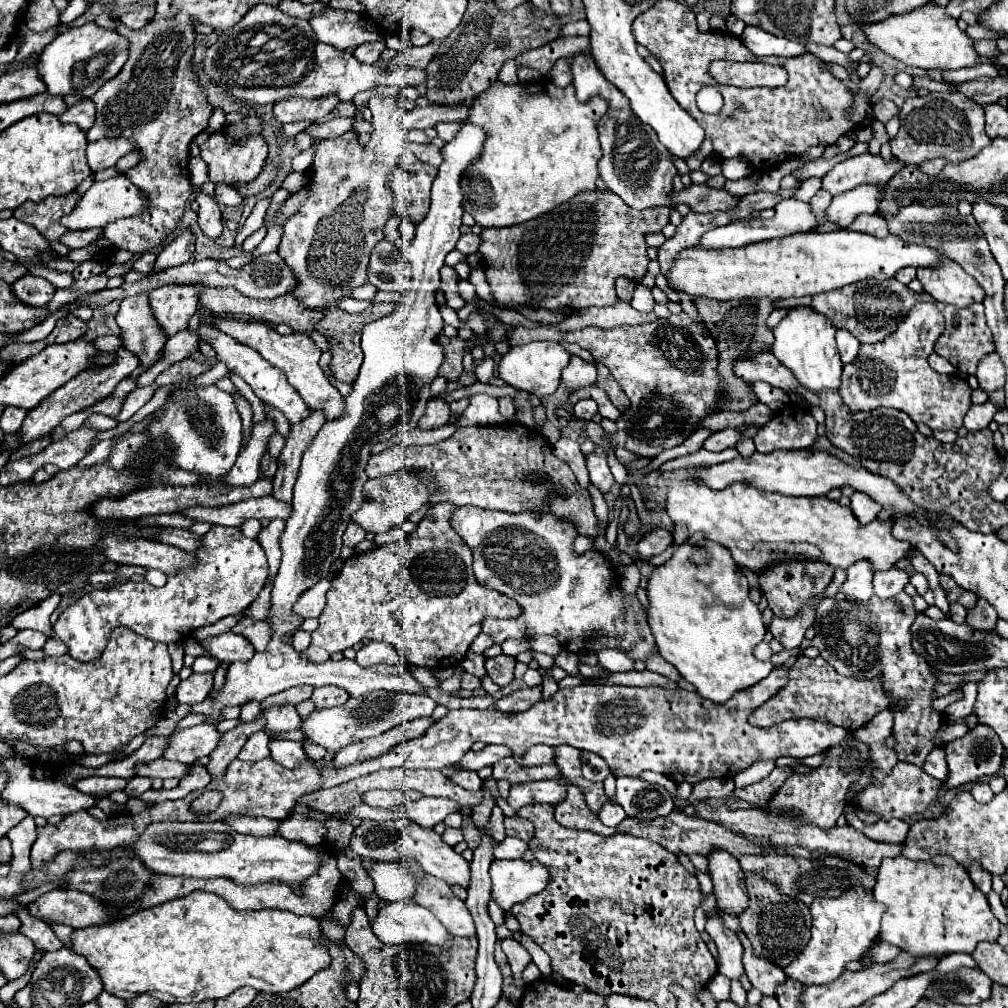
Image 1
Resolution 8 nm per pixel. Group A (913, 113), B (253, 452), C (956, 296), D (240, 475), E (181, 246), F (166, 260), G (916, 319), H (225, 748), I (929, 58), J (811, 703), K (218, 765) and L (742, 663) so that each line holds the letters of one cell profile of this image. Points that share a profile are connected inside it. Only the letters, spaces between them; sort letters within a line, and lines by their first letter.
A
B D
C
E F
G
H K
I
J
L

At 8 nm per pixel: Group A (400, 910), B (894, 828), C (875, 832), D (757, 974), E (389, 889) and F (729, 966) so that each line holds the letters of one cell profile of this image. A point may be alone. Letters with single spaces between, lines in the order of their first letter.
A
B C
D
E
F

